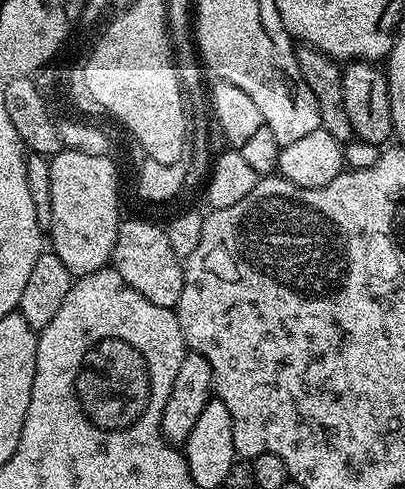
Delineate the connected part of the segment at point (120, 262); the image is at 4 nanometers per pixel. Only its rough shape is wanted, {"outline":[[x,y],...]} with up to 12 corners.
{"outline":[[125,218],[110,266],[130,289],[175,308],[184,263],[161,224]]}

